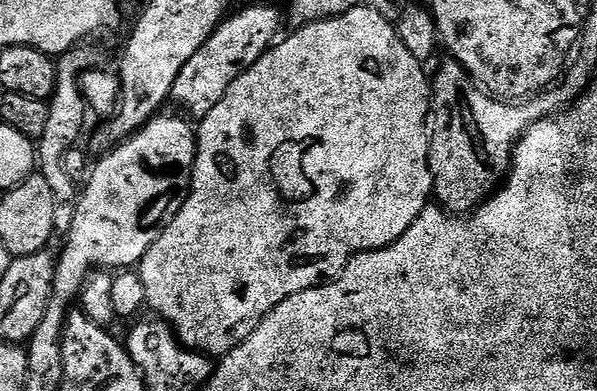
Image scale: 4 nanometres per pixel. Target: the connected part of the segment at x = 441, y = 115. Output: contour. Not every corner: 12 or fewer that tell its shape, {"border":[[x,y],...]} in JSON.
{"border":[[454,60],[430,79],[434,201],[466,216],[533,115]]}

